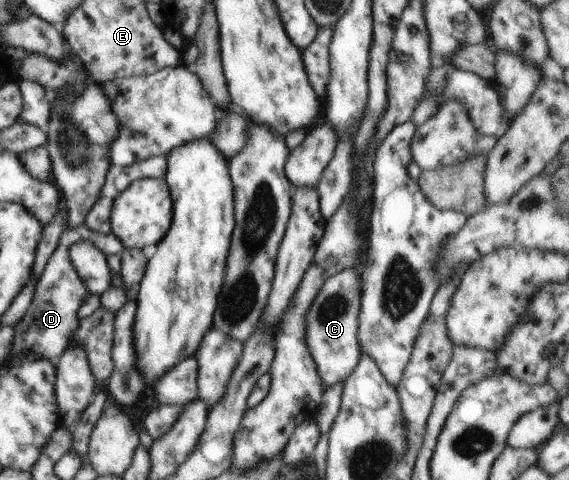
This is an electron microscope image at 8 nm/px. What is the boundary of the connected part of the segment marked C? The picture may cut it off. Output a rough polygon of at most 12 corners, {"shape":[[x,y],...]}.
{"shape":[[359,271],[330,277],[307,320],[326,387],[360,363]]}

